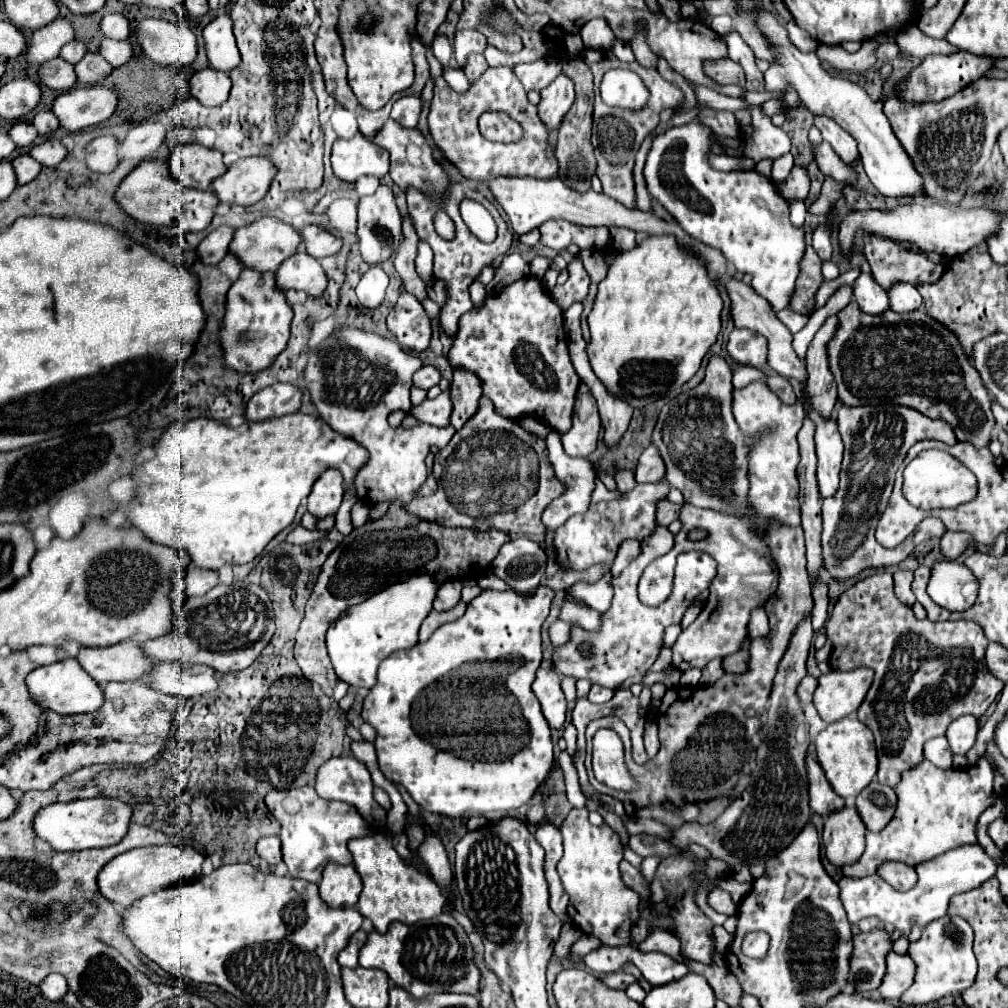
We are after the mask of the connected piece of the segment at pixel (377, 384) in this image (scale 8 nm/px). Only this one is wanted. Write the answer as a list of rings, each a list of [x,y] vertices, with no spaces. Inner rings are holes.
[[[352,326],[334,328],[332,334],[322,342],[322,346],[308,348],[308,364],[304,370],[304,380],[312,394],[312,402],[316,406],[320,406],[320,418],[326,424],[330,424],[334,430],[342,432],[344,436],[358,440],[370,452],[368,462],[356,472],[354,484],[352,484],[354,494],[368,508],[374,508],[384,502],[394,502],[394,500],[412,500],[428,476],[424,458],[428,456],[430,448],[446,446],[456,432],[452,426],[438,428],[438,426],[430,426],[424,422],[416,422],[416,426],[412,426],[412,428],[404,428],[404,426],[392,428],[388,424],[388,416],[396,410],[410,414],[410,410],[412,410],[412,402],[410,402],[412,374],[420,366],[422,366],[420,358],[414,356],[412,352],[404,350],[398,342],[382,338],[368,330],[352,328]]]

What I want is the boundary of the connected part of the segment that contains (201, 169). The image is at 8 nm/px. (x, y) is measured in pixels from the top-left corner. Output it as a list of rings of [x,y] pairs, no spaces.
[[[182,144],[170,156],[172,176],[186,188],[208,190],[212,180],[226,172],[222,154],[200,144]]]

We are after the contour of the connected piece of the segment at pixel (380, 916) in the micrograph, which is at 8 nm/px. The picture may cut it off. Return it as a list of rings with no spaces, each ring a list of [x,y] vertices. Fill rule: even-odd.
[[[376,834],[352,840],[350,852],[354,856],[354,868],[358,870],[364,884],[358,900],[358,910],[374,924],[376,932],[384,934],[392,922],[414,924],[418,920],[428,920],[442,914],[446,898],[442,896],[438,884],[430,876],[412,870],[406,860],[396,856],[396,850],[386,836]]]

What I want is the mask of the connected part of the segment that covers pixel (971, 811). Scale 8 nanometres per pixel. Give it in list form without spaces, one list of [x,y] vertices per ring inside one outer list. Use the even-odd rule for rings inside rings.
[[[982,756],[978,764],[962,770],[942,770],[924,760],[902,772],[900,782],[894,786],[898,796],[894,818],[884,830],[866,834],[866,850],[862,858],[852,866],[842,868],[842,874],[848,878],[864,878],[874,874],[878,866],[888,860],[916,866],[956,846],[976,842],[976,820],[992,804],[992,784],[994,768],[986,756]]]

